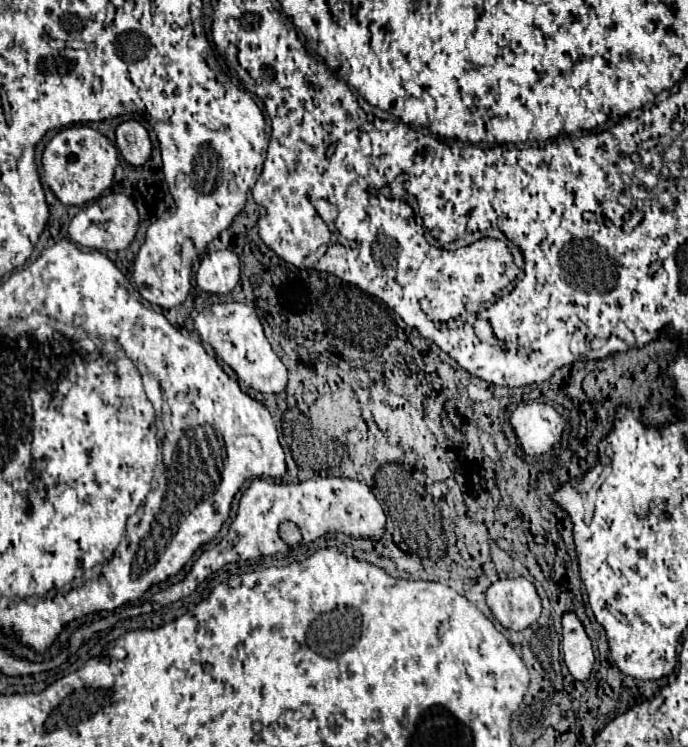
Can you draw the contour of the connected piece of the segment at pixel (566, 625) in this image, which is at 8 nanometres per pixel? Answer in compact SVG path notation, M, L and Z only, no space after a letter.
M573 611L563 615L561 651L563 651L563 659L565 659L569 673L577 681L585 681L593 669L595 657L593 657L591 639L587 637L583 623L579 621L579 617Z

